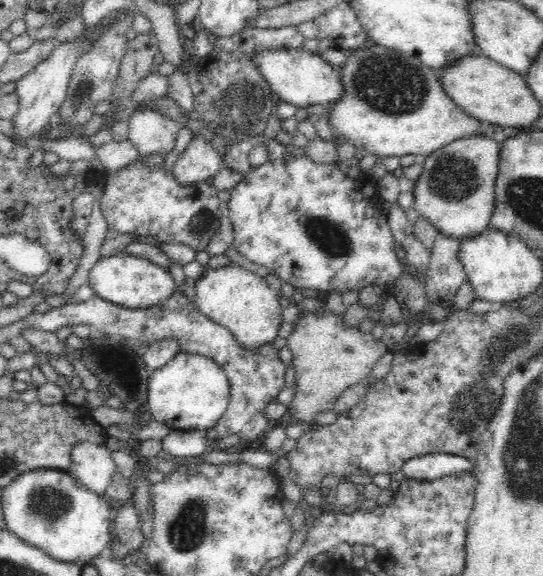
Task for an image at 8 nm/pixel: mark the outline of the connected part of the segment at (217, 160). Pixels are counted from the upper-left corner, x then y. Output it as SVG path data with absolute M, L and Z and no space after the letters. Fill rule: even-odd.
M201 135L192 136L190 144L176 157L171 170L182 184L206 181L223 167L223 158L210 141Z

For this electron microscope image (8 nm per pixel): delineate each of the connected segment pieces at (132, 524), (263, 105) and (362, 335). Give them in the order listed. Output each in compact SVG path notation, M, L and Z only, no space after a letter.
M133 504L114 507L112 527L114 537L133 550L138 550L144 536L140 532L137 511Z
M298 27L250 28L227 37L214 37L213 49L196 65L186 68L188 82L194 93L194 110L207 122L217 126L216 135L225 141L246 140L248 136L263 134L267 116L275 114L281 98L271 88L251 63L251 56L258 49L302 48L305 38Z
M325 302L321 311L299 311L294 328L286 338L286 349L292 355L292 367L296 373L294 398L286 406L287 413L281 424L316 423L321 413L333 416L333 409L340 396L372 371L373 365L389 350L372 336L371 332L362 332L358 325L348 325L344 314L334 314Z

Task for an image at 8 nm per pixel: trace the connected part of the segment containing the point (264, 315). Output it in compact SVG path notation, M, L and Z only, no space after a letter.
M236 264L204 269L194 283L193 301L202 314L226 326L232 335L247 348L271 344L282 322L280 295L268 285L267 279Z

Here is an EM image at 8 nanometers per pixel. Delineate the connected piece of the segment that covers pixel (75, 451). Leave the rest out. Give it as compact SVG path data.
M82 442L72 448L72 465L67 471L88 490L104 496L117 474L117 465L105 445Z

